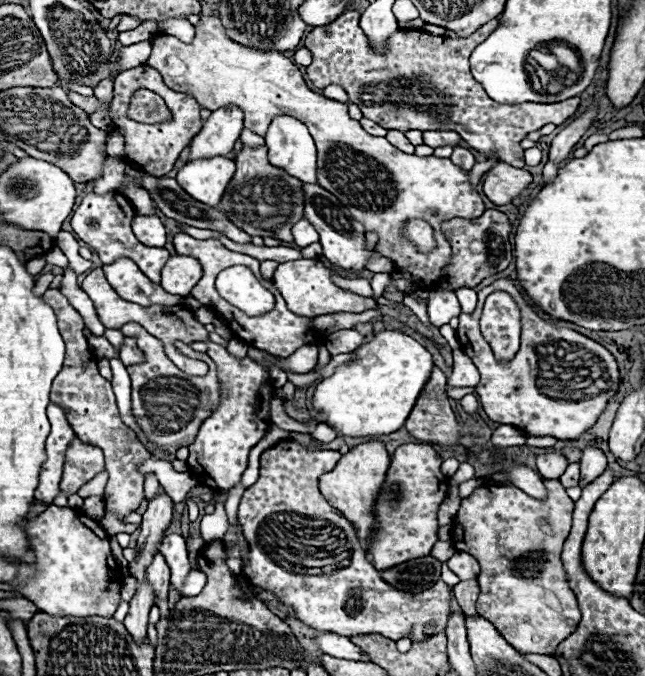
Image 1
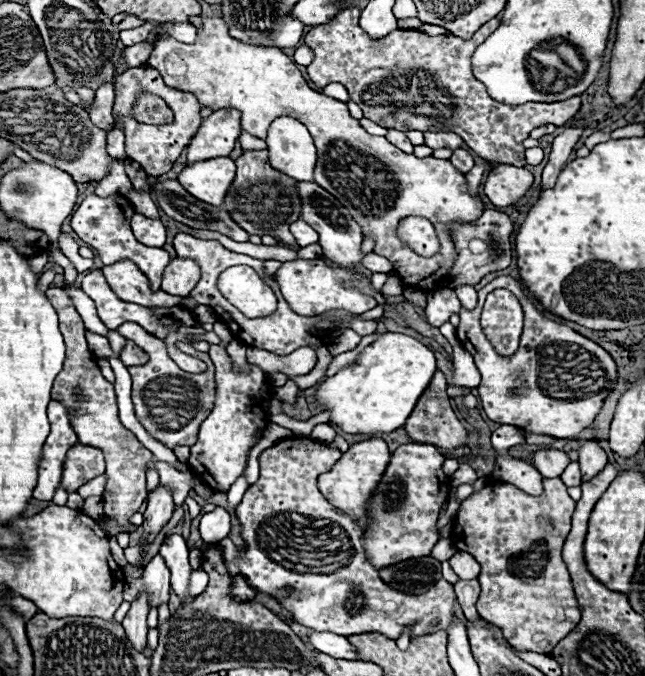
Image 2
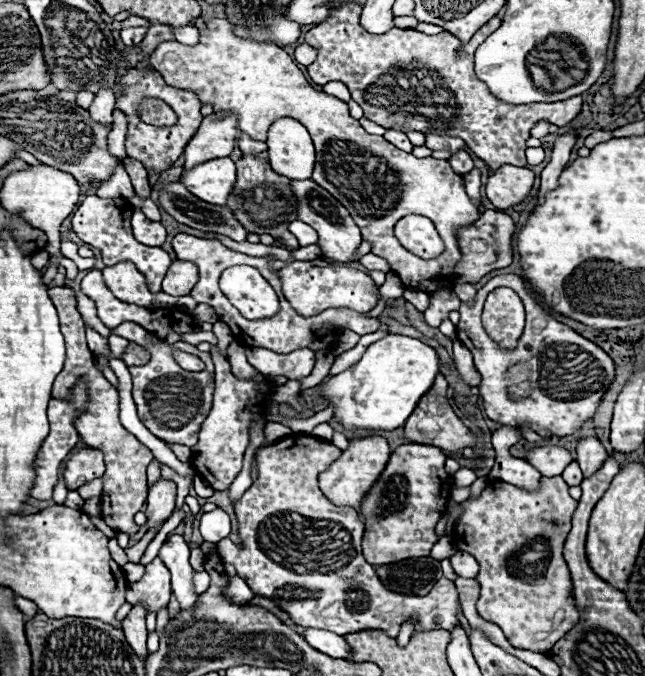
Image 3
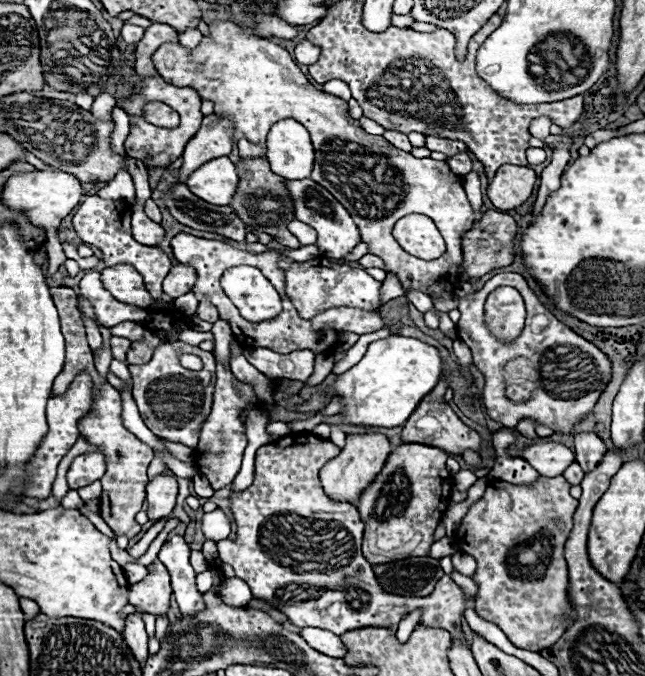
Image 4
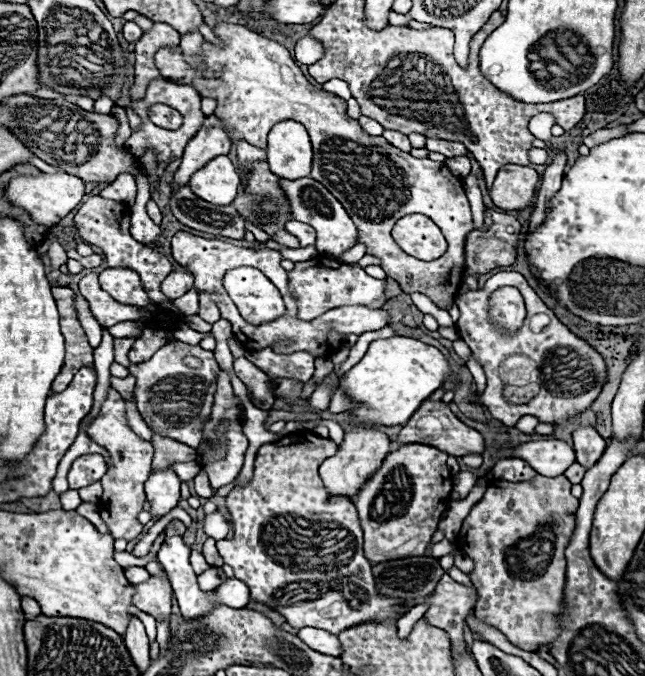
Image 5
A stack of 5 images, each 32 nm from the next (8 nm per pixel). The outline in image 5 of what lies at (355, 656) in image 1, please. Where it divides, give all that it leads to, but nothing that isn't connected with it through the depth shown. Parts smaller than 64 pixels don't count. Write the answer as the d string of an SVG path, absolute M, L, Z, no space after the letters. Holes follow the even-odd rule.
M306 626L306 628L298 630L298 638L302 638L302 642L306 642L306 646L310 646L312 650L318 650L320 654L330 654L330 656L342 654L338 638L326 630Z

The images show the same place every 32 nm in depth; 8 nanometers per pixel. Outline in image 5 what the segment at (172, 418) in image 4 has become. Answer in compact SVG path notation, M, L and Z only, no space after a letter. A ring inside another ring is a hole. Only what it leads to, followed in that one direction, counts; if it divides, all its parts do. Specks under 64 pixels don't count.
M178 340L162 346L148 362L132 364L130 374L136 376L134 394L142 418L158 434L198 448L202 442L204 424L212 414L218 372L220 368L210 350L202 350L200 346L190 346ZM186 356L200 358L200 368L186 366L184 364Z

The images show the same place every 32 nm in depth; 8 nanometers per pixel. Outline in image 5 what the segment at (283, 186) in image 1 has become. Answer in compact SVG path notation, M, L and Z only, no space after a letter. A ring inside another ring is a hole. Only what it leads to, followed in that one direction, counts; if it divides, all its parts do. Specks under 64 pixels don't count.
M266 162L252 164L250 180L248 180L248 184L246 184L244 190L242 190L242 188L238 190L238 196L236 196L236 200L234 200L232 204L238 208L238 212L240 212L246 220L254 222L260 230L264 230L264 232L266 232L272 240L276 240L278 244L288 246L288 248L298 248L298 246L300 246L298 240L284 230L284 224L286 224L288 220L292 220L292 216L290 216L290 206L288 206L288 200L286 200L286 196L282 194L280 186L278 186L278 176L270 174Z

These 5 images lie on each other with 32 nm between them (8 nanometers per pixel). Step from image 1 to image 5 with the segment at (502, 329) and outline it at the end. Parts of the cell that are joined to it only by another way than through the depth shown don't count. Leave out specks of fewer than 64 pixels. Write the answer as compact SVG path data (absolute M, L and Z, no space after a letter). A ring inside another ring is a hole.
M504 286L504 288L496 290L490 296L490 316L498 324L502 324L506 330L520 328L522 320L526 318L522 294L512 286Z

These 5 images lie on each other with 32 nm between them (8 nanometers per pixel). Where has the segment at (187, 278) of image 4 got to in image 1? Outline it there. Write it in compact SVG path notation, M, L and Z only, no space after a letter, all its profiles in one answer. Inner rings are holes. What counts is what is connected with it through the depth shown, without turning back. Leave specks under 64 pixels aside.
M174 254L170 256L170 260L162 270L162 288L170 294L188 296L200 278L202 278L202 268L198 266L196 258Z

